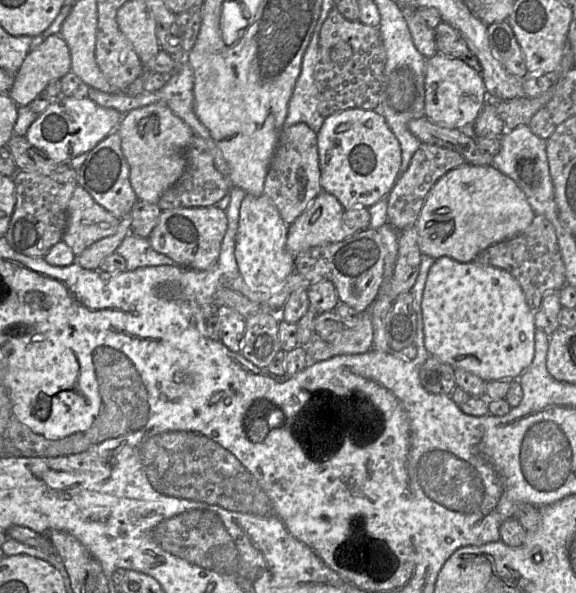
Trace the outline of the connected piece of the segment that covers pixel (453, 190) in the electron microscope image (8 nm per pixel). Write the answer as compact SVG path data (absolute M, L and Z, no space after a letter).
M464 164L444 174L427 194L416 222L420 252L434 259L446 256L467 263L489 246L522 234L531 224L535 213L524 192L507 175L493 165Z

